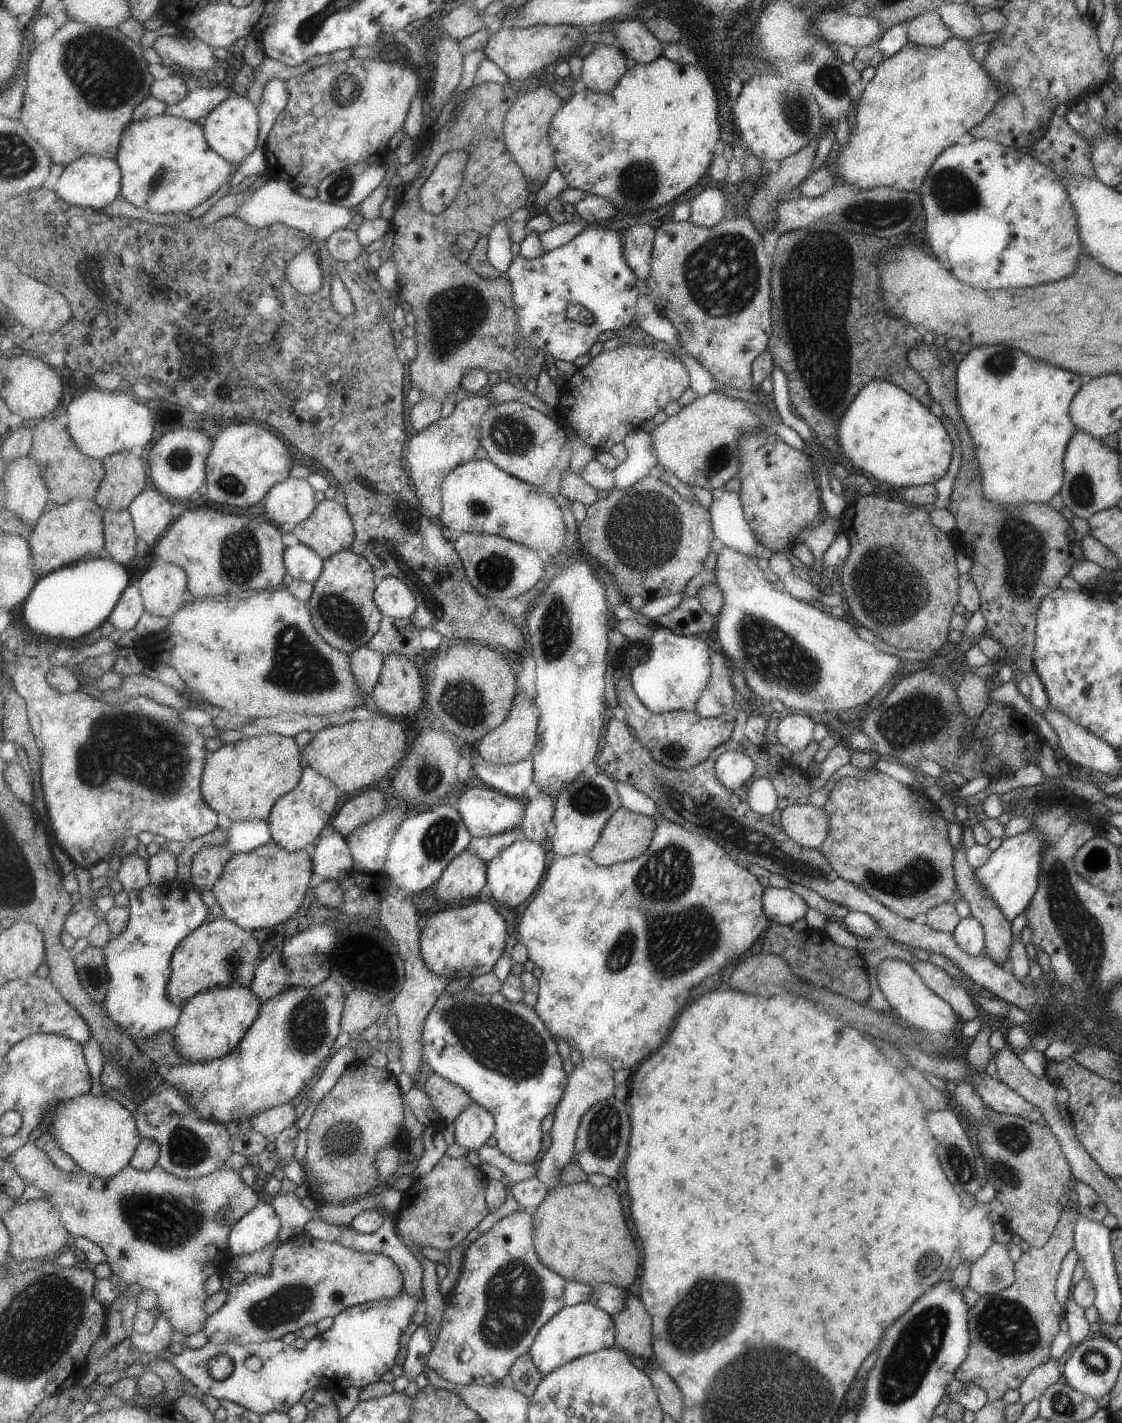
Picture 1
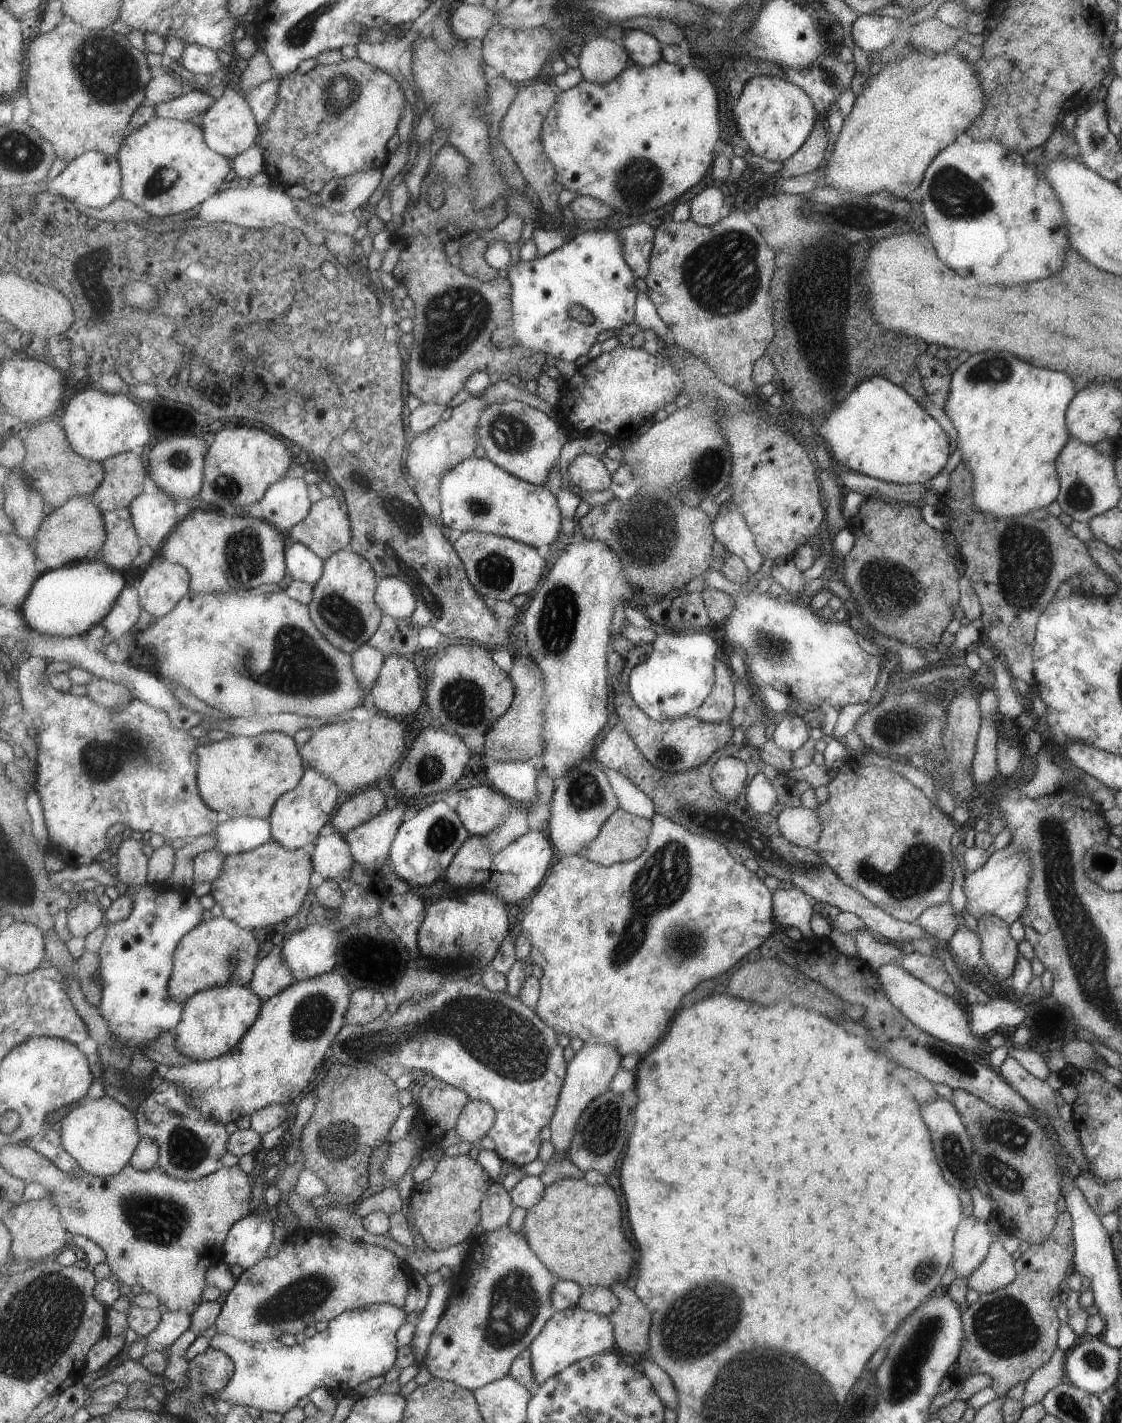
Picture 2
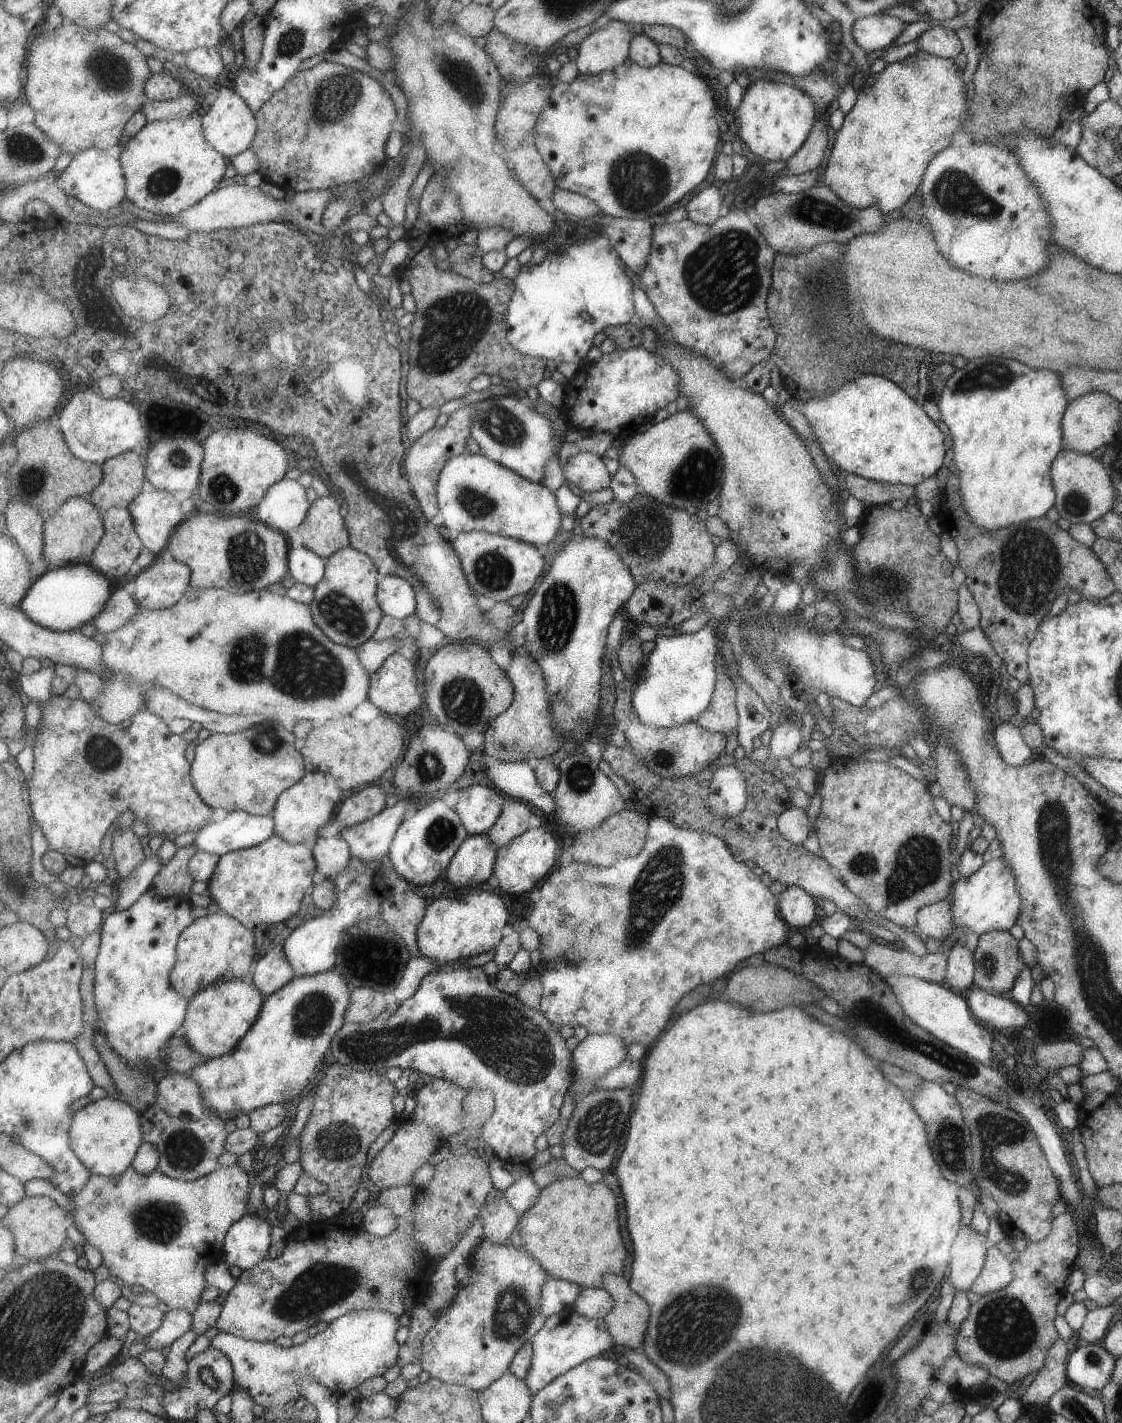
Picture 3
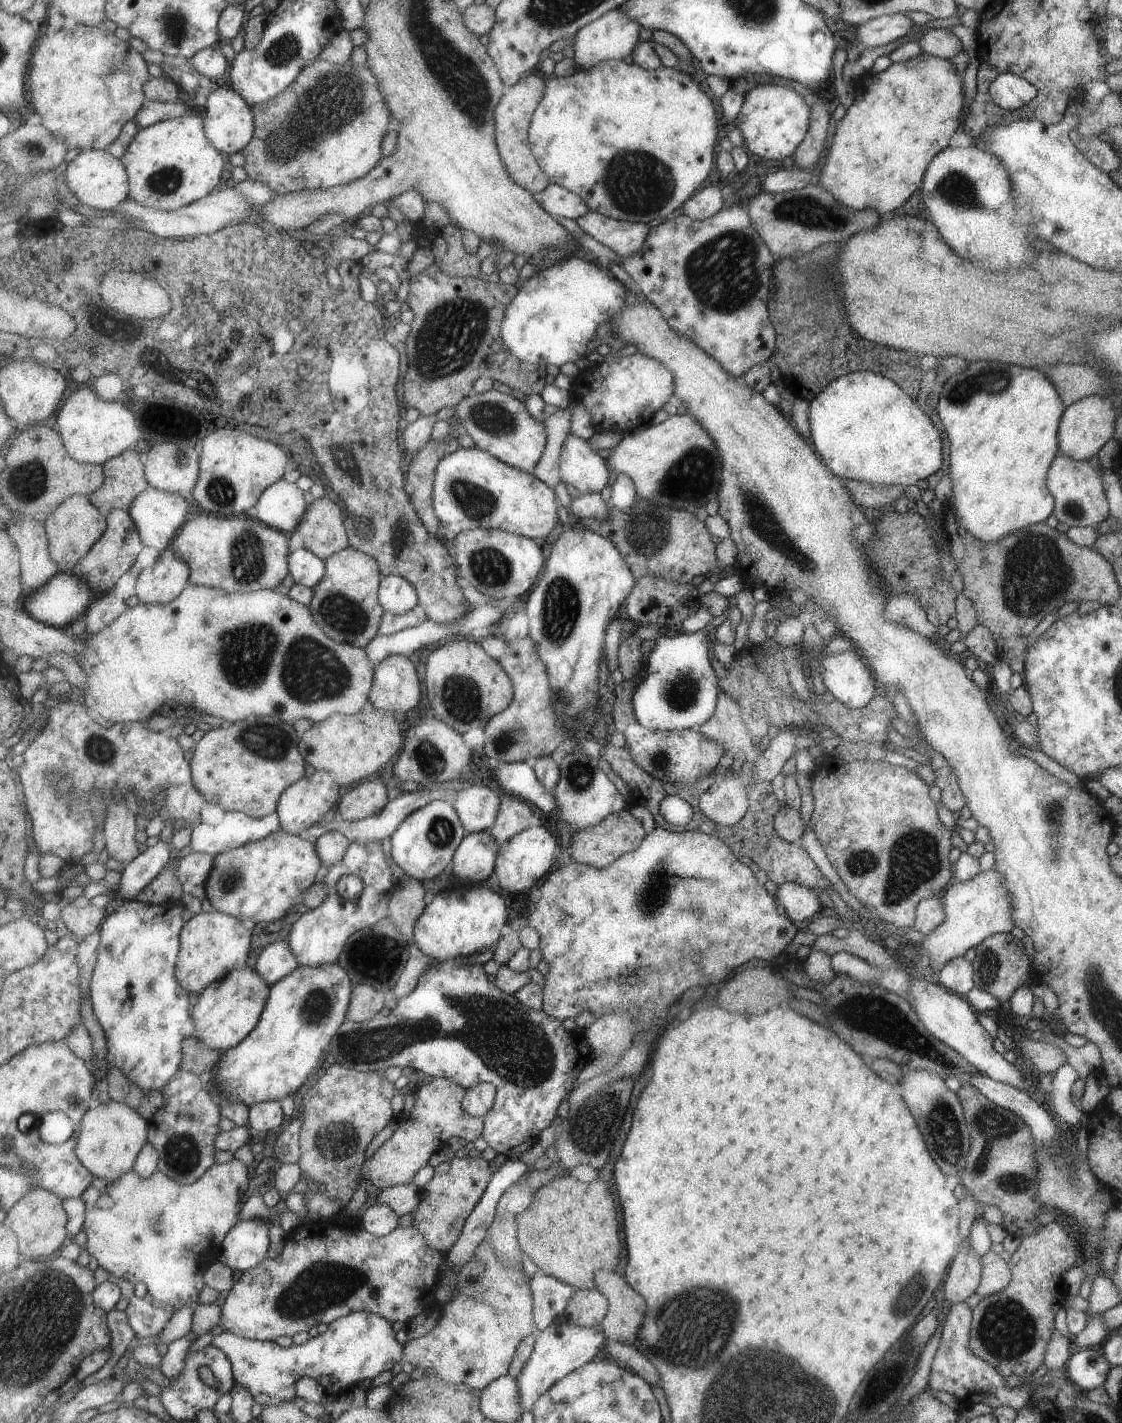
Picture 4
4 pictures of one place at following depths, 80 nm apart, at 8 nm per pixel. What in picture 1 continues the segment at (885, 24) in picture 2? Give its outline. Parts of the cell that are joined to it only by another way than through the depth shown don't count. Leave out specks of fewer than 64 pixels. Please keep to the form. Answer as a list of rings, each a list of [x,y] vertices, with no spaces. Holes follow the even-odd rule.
[[[827,12],[813,26],[821,32],[823,40],[833,44],[849,44],[856,50],[871,47],[871,44],[877,42],[883,34],[873,17],[837,16],[833,12]]]

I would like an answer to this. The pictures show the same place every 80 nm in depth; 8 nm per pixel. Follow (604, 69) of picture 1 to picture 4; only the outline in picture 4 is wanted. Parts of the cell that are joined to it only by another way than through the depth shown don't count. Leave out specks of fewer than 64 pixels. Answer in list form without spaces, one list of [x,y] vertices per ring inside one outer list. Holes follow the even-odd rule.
[[[622,7],[613,9],[604,14],[600,19],[590,22],[576,34],[574,48],[574,60],[578,68],[588,69],[599,64],[601,61],[615,59],[625,60],[629,54],[632,54],[634,48],[639,42],[639,32],[641,32],[641,23],[634,21]]]

